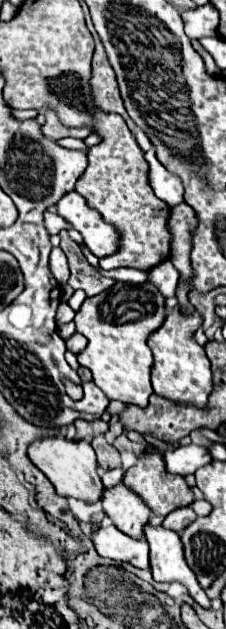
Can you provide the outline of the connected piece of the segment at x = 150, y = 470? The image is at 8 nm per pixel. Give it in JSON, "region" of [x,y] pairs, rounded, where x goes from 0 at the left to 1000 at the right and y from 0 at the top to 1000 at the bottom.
{"region":[[[646,709],[637,719],[611,725],[611,734],[558,747],[549,769],[566,776],[584,776],[664,804],[664,811],[681,817],[708,817],[708,820],[743,820],[761,811],[858,798],[858,785],[850,785],[841,773],[823,769],[823,763],[805,757],[770,757],[770,754],[735,750],[717,719],[690,712],[664,712],[664,709]]]}

